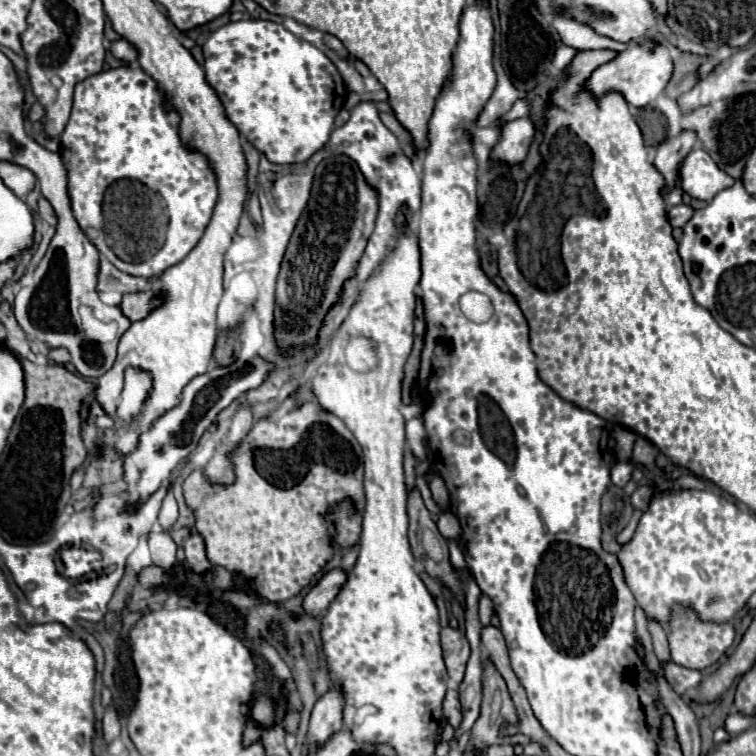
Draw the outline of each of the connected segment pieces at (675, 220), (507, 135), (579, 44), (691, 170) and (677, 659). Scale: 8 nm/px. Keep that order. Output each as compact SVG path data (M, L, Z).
M676 205L676 207L670 207L668 209L668 217L670 217L670 225L672 227L684 227L688 221L690 221L690 217L692 217L692 213L694 213L694 209L690 207L690 205Z
M530 117L510 121L502 127L502 139L492 149L490 157L494 161L508 163L508 165L522 163L528 153L532 137L534 137L534 123Z
M556 15L554 27L560 33L560 39L564 45L572 49L614 49L614 51L624 51L627 45L624 43L612 41L610 37L600 37L594 29L588 25L582 25L574 19L568 19L564 15Z
M702 147L692 149L680 163L680 181L690 197L702 201L712 201L716 193L734 183L734 179L724 173Z
M684 605L672 607L672 621L668 623L668 643L670 643L670 657L674 663L686 669L706 669L714 665L724 651L734 641L734 623L726 621L724 625L716 625L714 621L700 621L692 609L684 609Z

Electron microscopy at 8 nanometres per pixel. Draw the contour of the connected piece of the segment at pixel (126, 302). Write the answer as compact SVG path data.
M150 289L150 291L142 291L142 293L130 293L122 297L120 309L122 313L130 319L130 321L140 321L144 319L158 303L162 301L160 293Z

